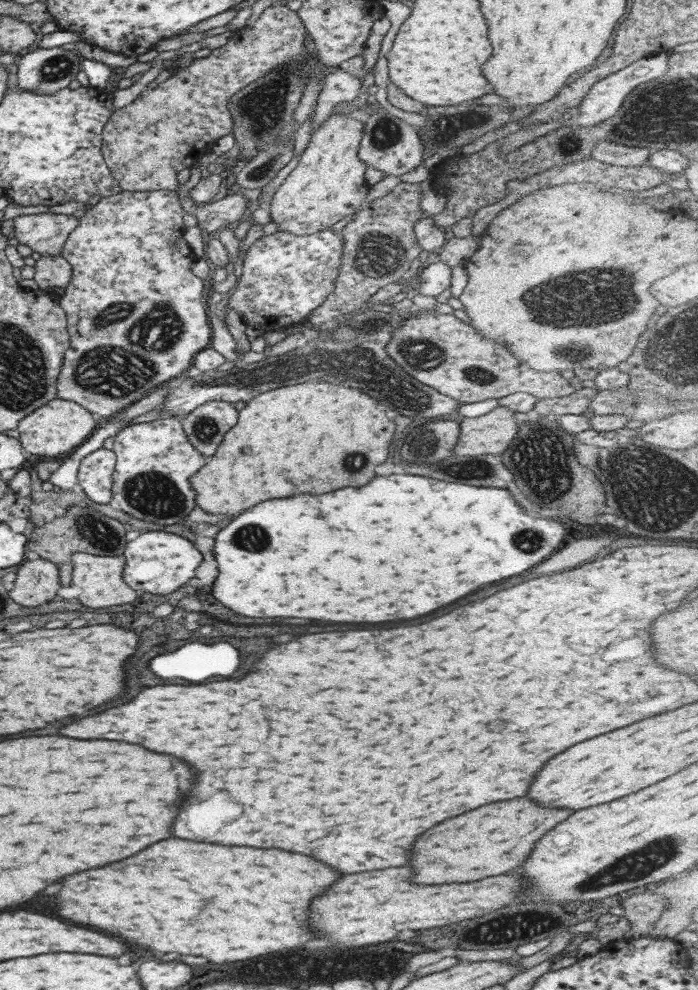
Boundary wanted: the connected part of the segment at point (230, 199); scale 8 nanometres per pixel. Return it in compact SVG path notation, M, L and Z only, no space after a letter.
M231 192L217 202L204 203L201 208L196 208L196 227L202 233L211 234L218 232L222 227L232 226L241 220L243 213L247 212L248 198L243 194Z

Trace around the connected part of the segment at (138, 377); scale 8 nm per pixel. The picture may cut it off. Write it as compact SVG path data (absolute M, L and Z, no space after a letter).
M165 189L154 191L129 192L119 191L107 198L101 198L94 206L87 205L78 213L79 222L76 228L68 235L66 242L60 248L60 258L71 265L71 278L63 287L61 296L56 296L59 306L66 316L66 332L69 336L69 345L65 349L61 372L57 375L56 396L74 402L90 412L94 417L109 418L134 402L141 400L145 394L158 384L171 381L184 374L192 364L192 358L205 347L209 346L211 332L207 305L201 299L206 281L199 279L191 273L191 263L196 258L192 255L189 245L183 240L184 225L180 200L176 191Z

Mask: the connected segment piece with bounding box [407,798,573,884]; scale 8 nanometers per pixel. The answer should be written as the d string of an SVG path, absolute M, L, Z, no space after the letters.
M515 798L505 802L493 802L455 818L441 822L439 826L423 832L413 844L413 858L407 866L413 866L413 882L417 884L451 884L473 882L487 876L505 874L507 870L521 866L533 844L555 824L563 822L573 810L551 810L531 804L529 798Z

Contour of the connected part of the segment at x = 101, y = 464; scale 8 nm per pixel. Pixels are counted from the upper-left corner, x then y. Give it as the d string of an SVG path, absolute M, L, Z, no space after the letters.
M102 447L81 458L76 482L91 502L107 504L111 500L111 476L115 463L115 453Z

